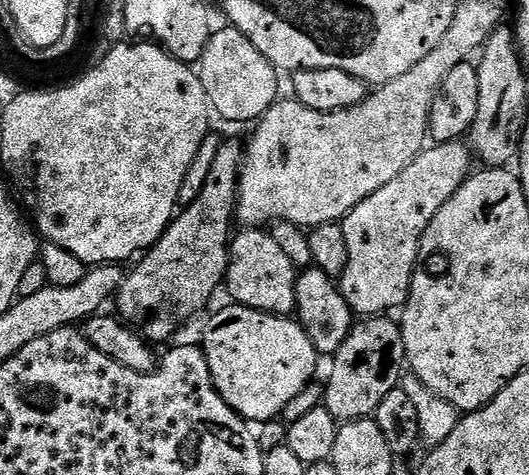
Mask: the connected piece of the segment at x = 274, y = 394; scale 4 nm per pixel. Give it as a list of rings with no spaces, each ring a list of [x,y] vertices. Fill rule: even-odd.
[[[227,305],[217,314],[209,316],[208,323],[204,326],[204,342],[202,341],[206,364],[209,365],[209,374],[216,391],[243,421],[245,418],[248,422],[263,424],[279,419],[286,404],[313,381],[312,373],[315,372],[318,361],[317,352],[295,317],[263,314],[261,310],[249,306]]]

